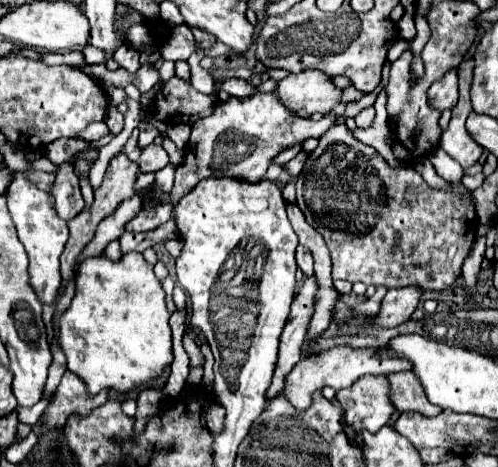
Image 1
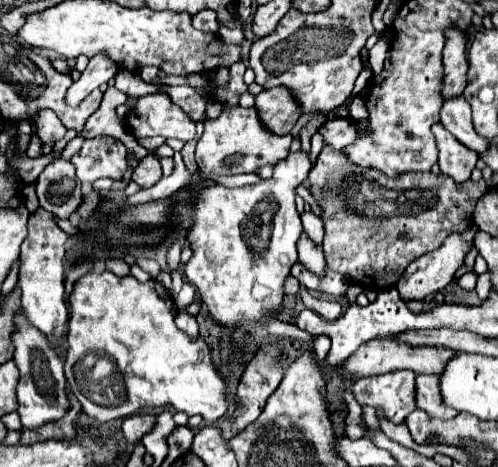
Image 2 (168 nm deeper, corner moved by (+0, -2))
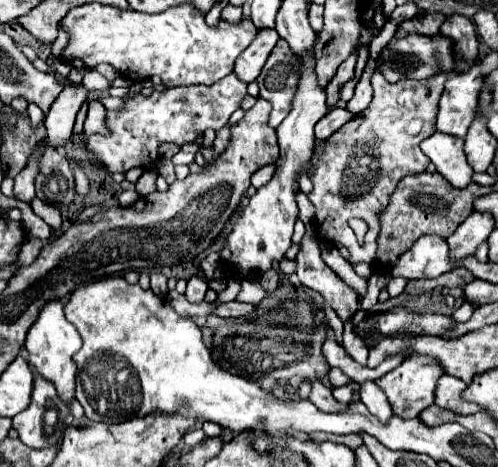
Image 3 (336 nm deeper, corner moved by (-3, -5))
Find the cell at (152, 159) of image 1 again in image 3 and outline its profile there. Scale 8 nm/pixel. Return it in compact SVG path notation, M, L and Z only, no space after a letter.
M147 170L141 178L139 178L139 182L137 182L137 194L139 196L147 196L147 194L151 194L151 192L155 192L157 188L155 188L155 172L151 172L151 170Z

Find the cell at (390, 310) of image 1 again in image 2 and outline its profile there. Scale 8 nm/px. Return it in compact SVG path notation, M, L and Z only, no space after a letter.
M472 225L468 231L464 231L464 235L450 235L440 249L436 249L428 255L422 255L414 263L410 263L404 271L404 275L400 277L400 281L396 283L396 289L400 291L400 299L404 299L404 303L424 301L426 297L442 291L454 279L454 271L464 263L464 255L472 247L474 233L476 233L476 225Z

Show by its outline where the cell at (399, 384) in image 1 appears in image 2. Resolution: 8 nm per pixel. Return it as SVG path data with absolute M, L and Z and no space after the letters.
M416 375L416 407L436 419L452 419L458 415L456 409L442 405L438 375Z

